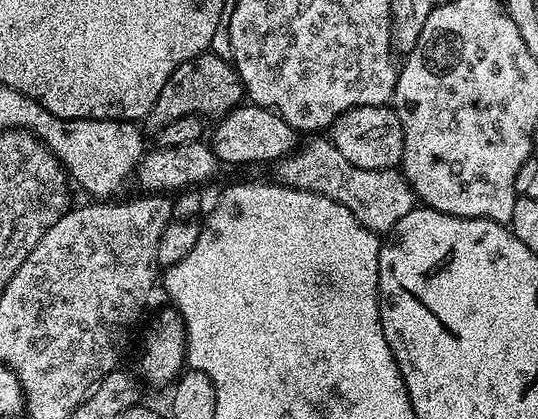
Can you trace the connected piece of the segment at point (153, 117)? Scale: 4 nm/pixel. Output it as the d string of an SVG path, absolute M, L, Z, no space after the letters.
M209 50L182 62L182 66L178 66L178 70L174 70L174 74L166 78L166 86L162 86L162 94L158 94L158 102L150 106L142 124L145 129L149 128L149 133L154 134L162 130L162 126L170 126L174 118L183 116L219 118L234 110L245 96L244 83L241 82L235 67Z

